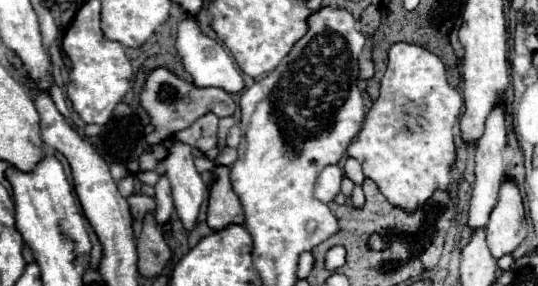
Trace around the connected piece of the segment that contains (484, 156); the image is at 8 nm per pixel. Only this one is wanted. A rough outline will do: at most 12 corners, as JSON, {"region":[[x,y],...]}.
{"region":[[496,104],[476,140],[468,224],[484,228],[504,172],[504,108]]}

